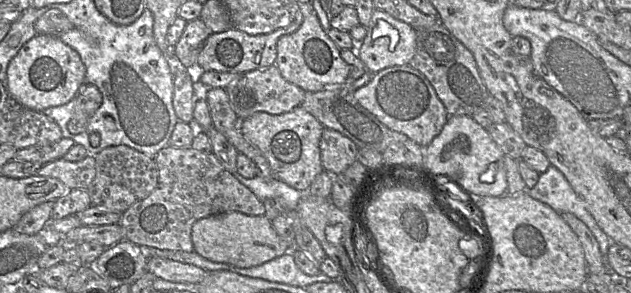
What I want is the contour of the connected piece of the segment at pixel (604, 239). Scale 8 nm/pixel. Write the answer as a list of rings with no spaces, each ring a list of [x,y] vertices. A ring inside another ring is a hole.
[[[550,165],[548,169],[539,174],[538,181],[534,187],[526,190],[528,194],[535,200],[538,200],[549,207],[551,207],[558,214],[560,213],[571,213],[580,219],[587,225],[589,230],[594,235],[595,239],[599,244],[601,253],[606,256],[610,245],[613,243],[611,239],[605,234],[601,228],[597,225],[595,219],[588,211],[585,203],[580,197],[574,192],[570,184],[568,183],[565,176],[554,166]]]

